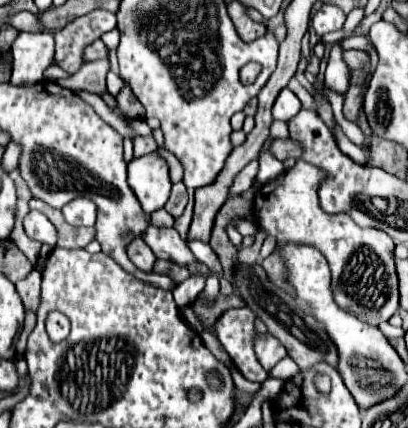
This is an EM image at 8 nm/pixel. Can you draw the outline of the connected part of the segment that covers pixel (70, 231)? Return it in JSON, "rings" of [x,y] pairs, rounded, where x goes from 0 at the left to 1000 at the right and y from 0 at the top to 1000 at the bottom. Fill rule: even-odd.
{"rings":[[[91,463],[71,467],[71,486],[105,495],[130,519],[130,528],[140,533],[140,575],[150,575],[150,579],[169,579],[169,584],[208,579],[208,565],[218,570],[233,556],[228,533],[169,533],[169,523],[159,523],[145,491],[130,491],[125,481],[115,481],[110,472],[100,472]]]}

